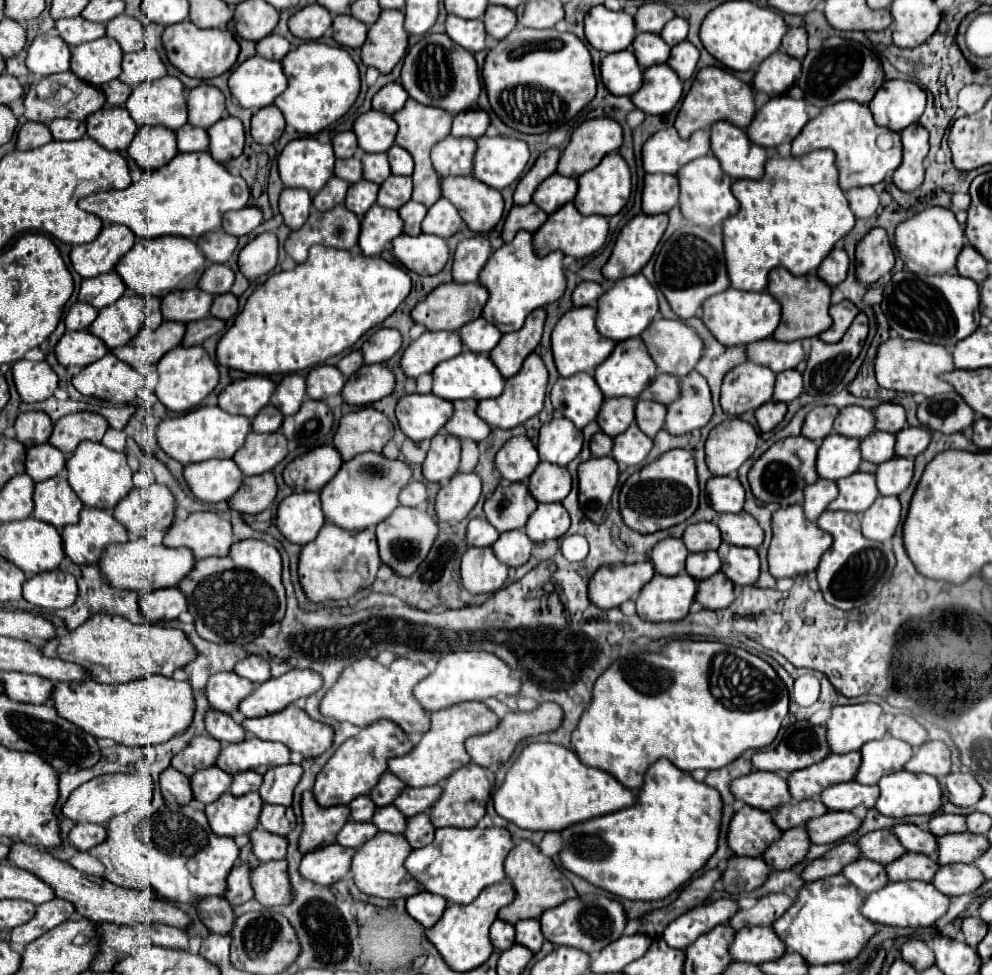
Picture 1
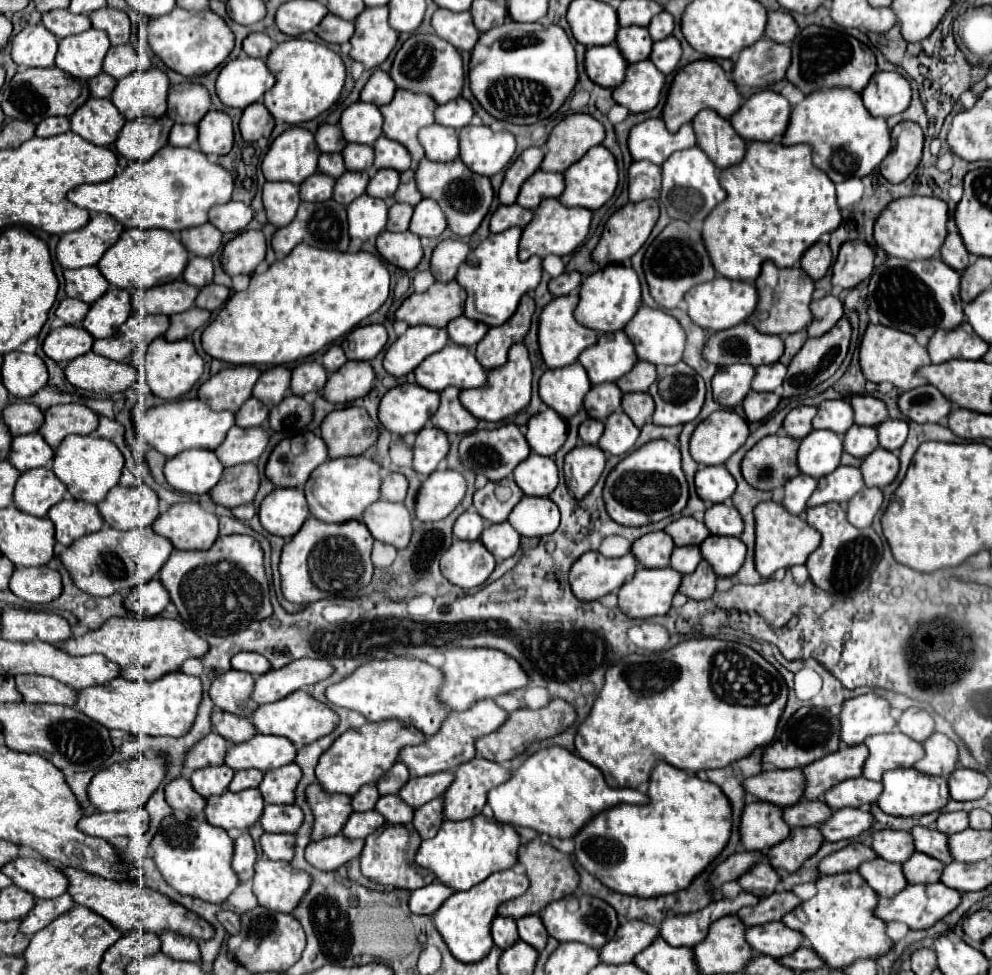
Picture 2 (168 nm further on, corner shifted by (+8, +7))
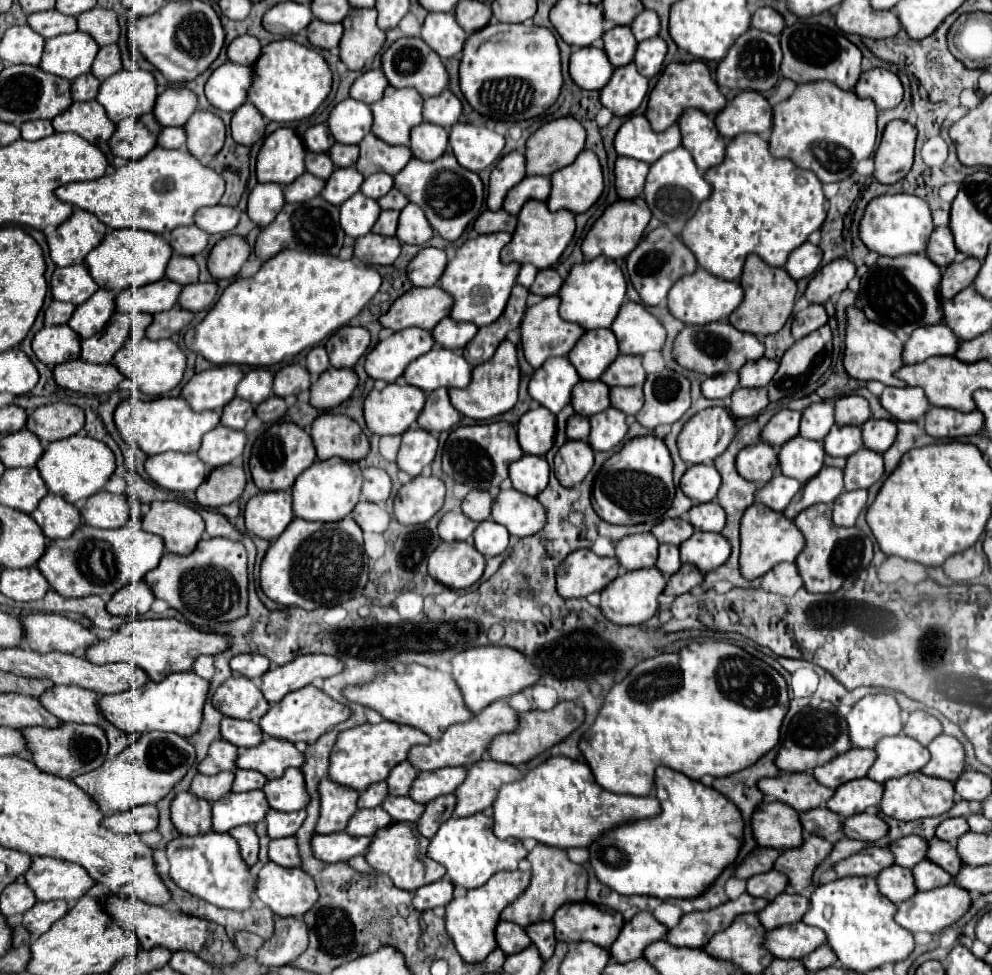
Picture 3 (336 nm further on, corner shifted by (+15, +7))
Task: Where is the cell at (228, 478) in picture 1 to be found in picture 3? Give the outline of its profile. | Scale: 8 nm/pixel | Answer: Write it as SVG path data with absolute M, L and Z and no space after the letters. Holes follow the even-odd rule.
M182 452L148 456L144 470L160 488L172 492L194 492L210 474L208 466L196 454Z

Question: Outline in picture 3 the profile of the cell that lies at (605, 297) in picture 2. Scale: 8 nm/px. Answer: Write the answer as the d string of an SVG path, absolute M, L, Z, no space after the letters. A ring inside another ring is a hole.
M594 258L590 262L574 264L560 288L560 316L568 322L580 324L586 330L610 328L620 306L626 300L626 278L612 258Z

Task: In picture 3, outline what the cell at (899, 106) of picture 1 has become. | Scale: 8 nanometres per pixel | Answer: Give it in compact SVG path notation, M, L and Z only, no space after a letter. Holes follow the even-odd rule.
M870 68L860 74L860 80L854 86L854 92L860 98L870 98L878 110L894 108L902 102L902 82L900 78L886 68Z

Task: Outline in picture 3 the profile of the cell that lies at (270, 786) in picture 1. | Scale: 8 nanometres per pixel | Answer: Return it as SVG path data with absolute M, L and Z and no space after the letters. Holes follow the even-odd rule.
M288 768L282 778L268 780L262 790L270 806L280 812L296 812L300 808L306 808L310 802L304 786L304 774L300 768Z

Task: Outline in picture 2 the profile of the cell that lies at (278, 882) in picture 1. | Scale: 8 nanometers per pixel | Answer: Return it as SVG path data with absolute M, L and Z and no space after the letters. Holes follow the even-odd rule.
M259 858L255 864L253 894L259 904L269 910L291 912L307 892L309 884L311 876L303 870L291 868L289 862Z

